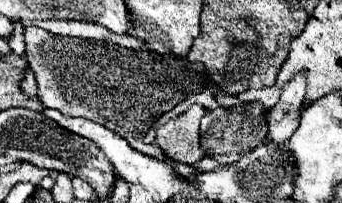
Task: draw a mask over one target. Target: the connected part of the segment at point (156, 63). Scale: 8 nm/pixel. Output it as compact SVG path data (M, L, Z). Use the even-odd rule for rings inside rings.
M35 25L25 27L25 45L27 45L25 55L37 81L37 95L45 107L57 109L67 117L85 117L89 121L95 121L111 129L113 133L127 139L133 149L165 161L185 178L195 177L201 172L191 165L171 161L156 144L143 143L143 137L163 113L171 111L177 103L181 103L193 93L201 93L207 87L207 75L203 63L191 63L189 59L175 55L159 55L149 49L125 49L113 43L85 41L77 37L59 37Z

